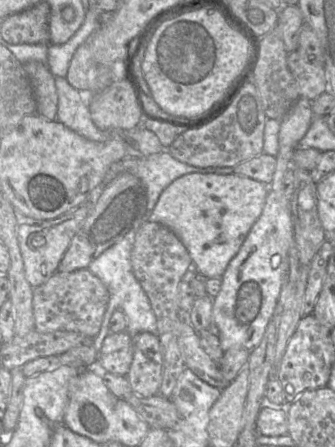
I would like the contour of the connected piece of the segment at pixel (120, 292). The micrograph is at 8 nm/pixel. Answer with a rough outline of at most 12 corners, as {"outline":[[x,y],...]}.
{"outline":[[137,229],[87,267],[103,282],[109,301],[91,343],[98,351],[115,309],[126,332],[157,335],[150,300],[134,276],[131,251]]}

